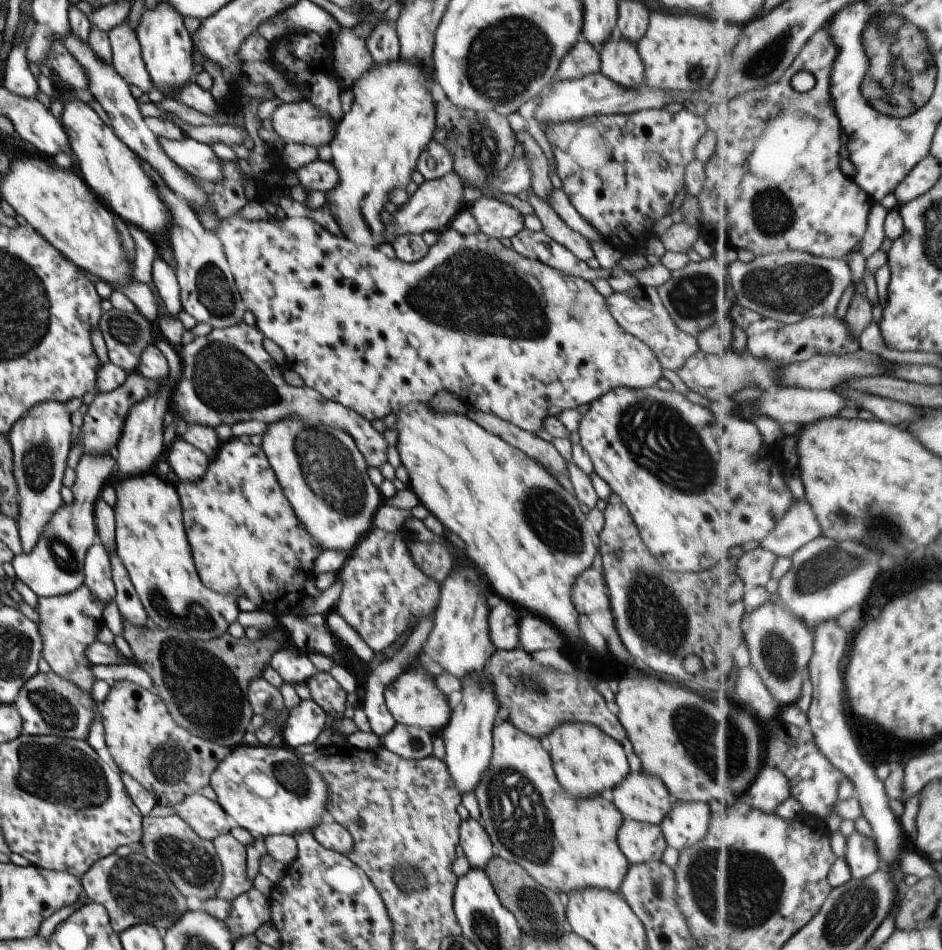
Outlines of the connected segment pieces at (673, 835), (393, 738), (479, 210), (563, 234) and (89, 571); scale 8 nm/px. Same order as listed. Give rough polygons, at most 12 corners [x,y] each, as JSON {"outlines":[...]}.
{"outlines":[[[672,804],[659,825],[678,852],[708,834],[713,809]],[[396,723],[380,741],[402,758],[433,755],[432,733]],[[493,197],[469,206],[479,232],[498,241],[525,228],[518,210]],[[528,188],[543,232],[578,260],[595,258],[590,242]],[[97,540],[86,552],[83,585],[102,602],[117,598],[110,556]]]}

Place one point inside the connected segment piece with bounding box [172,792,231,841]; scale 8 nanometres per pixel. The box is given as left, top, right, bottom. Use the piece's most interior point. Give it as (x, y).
(204, 816)

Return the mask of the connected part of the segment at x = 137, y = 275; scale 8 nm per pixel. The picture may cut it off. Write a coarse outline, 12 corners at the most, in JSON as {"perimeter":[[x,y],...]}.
{"perimeter":[[134,224],[134,279],[155,291],[152,266],[156,243]]}

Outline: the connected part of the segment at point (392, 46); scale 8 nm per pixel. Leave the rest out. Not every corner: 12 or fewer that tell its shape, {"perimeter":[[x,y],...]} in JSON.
{"perimeter":[[380,22],[366,45],[376,66],[400,60],[394,23]]}

